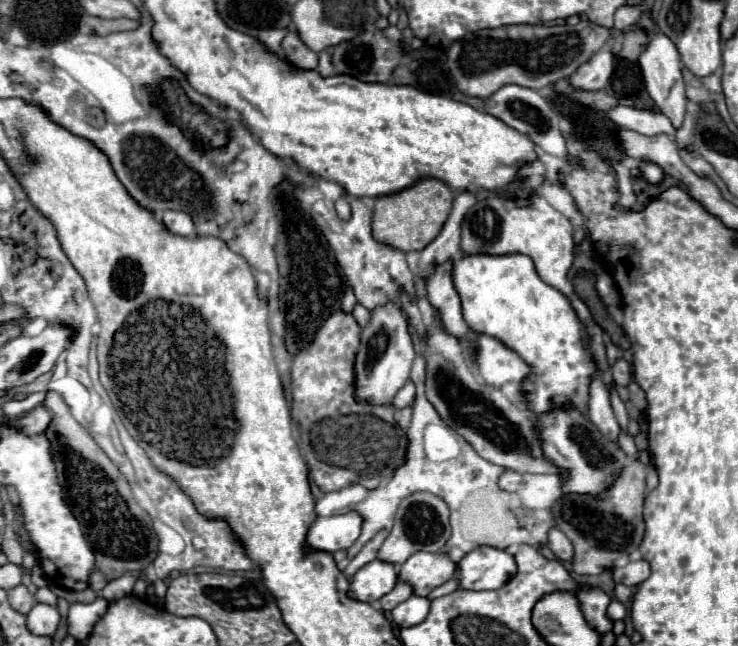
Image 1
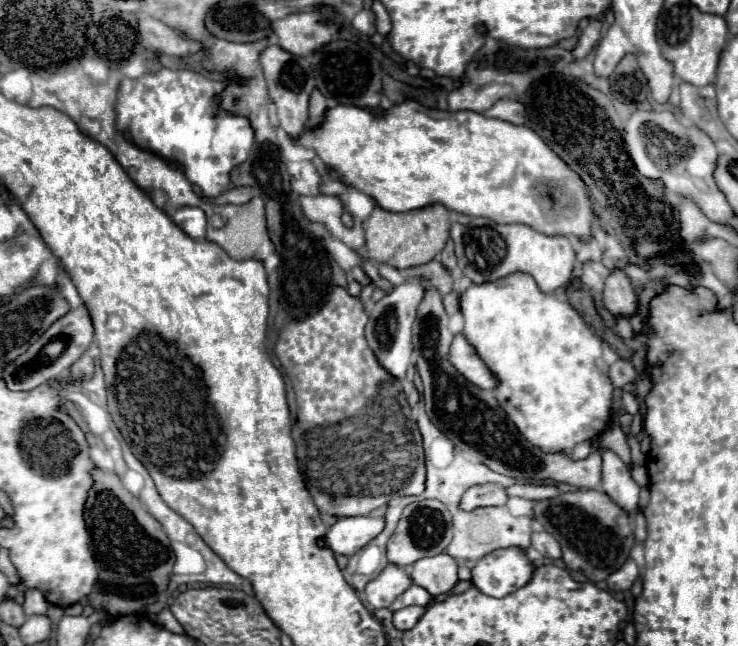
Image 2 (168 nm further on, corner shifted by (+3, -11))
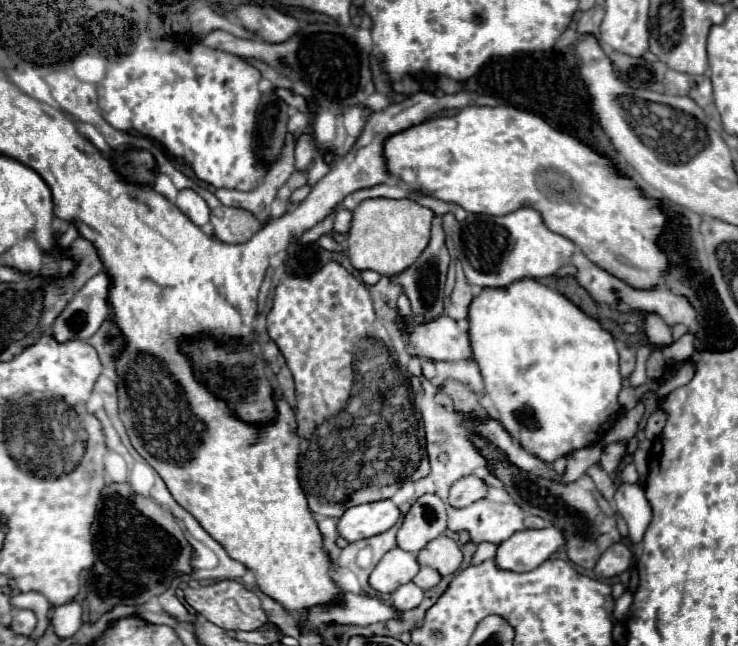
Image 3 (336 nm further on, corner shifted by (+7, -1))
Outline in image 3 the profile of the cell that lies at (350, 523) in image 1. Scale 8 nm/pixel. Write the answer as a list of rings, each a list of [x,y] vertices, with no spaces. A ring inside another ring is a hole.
[[[379,500],[379,502],[349,508],[341,516],[337,530],[347,542],[355,542],[387,532],[397,524],[399,518],[401,512],[393,504],[393,500]]]

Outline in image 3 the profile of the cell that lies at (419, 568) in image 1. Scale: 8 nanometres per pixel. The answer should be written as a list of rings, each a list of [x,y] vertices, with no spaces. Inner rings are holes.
[[[439,536],[417,554],[417,560],[421,562],[421,566],[435,568],[441,576],[449,576],[459,570],[463,562],[463,552],[453,538]]]

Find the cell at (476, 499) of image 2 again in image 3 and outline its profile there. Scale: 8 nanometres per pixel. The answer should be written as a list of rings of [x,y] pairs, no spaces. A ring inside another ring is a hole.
[[[467,476],[467,478],[461,478],[457,480],[453,486],[451,486],[451,492],[449,492],[449,504],[453,508],[463,508],[463,506],[469,506],[473,504],[475,500],[483,498],[487,494],[487,486],[481,478],[477,476]]]

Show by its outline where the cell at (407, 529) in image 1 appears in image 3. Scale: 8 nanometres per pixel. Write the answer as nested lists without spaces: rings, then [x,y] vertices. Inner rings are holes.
[[[425,494],[413,502],[399,532],[397,544],[403,550],[419,552],[447,528],[447,504],[435,494]]]

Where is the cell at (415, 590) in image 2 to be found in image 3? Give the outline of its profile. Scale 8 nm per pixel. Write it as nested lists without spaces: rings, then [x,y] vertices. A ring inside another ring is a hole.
[[[425,566],[425,568],[419,570],[419,574],[413,578],[413,582],[415,582],[417,586],[421,586],[423,590],[429,590],[429,588],[433,588],[433,586],[437,586],[437,584],[441,582],[441,574],[439,574],[437,570]]]

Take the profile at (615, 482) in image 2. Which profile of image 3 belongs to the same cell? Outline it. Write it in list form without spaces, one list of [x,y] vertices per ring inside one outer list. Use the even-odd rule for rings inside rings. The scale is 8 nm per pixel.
[[[621,484],[615,492],[615,506],[629,526],[631,542],[641,542],[647,526],[651,524],[651,504],[645,498],[645,490],[637,484]]]

